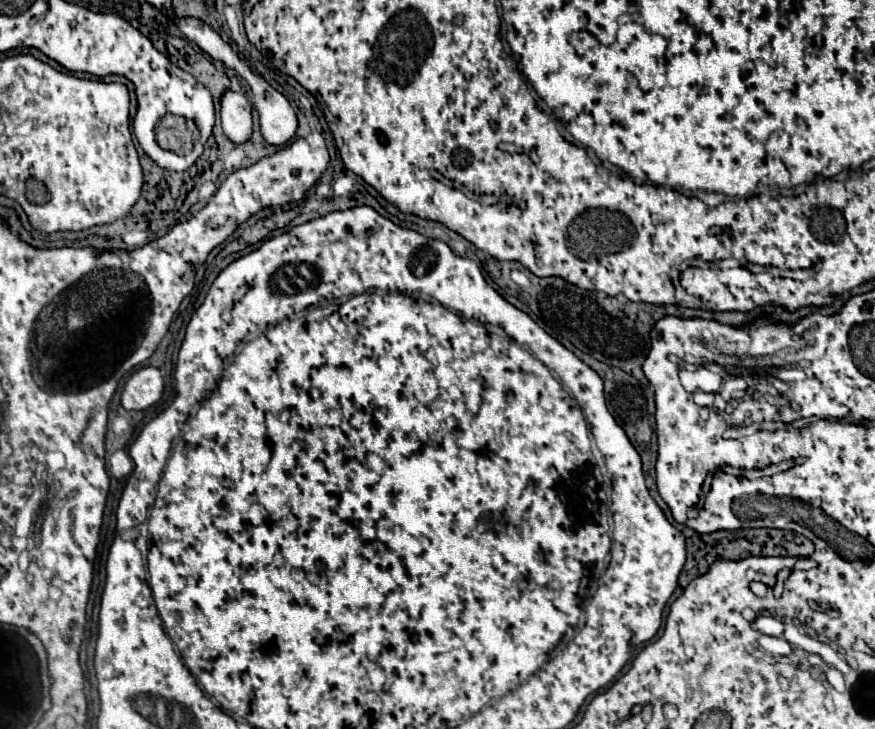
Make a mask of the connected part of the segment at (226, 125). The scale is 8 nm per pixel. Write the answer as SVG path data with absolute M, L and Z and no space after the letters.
M226 89L220 97L220 119L224 135L234 143L244 143L252 133L252 105L250 101L232 89Z

